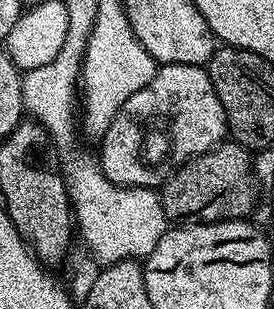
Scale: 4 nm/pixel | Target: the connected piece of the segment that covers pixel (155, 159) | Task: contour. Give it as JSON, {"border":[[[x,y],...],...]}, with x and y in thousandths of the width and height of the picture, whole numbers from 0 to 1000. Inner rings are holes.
{"border":[[[697,207],[588,210],[577,214],[566,256],[478,307],[423,366],[405,408],[369,447],[361,544],[427,599],[577,608],[653,537],[788,479],[828,434],[825,366],[785,304],[759,227],[745,214]]]}

